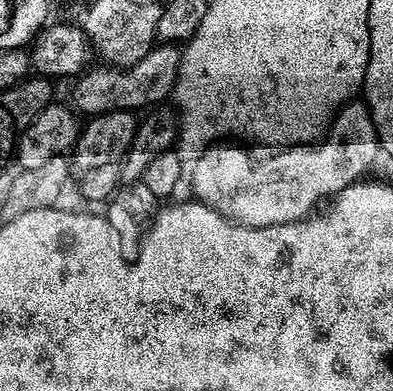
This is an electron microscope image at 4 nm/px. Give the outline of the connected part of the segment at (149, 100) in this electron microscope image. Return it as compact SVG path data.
M156 44L142 58L131 66L102 64L94 70L88 69L74 79L75 106L74 109L86 116L108 114L110 110L129 110L139 112L142 106L154 107L162 103L166 94L170 95L175 88L175 80L179 76L181 50L175 44Z

